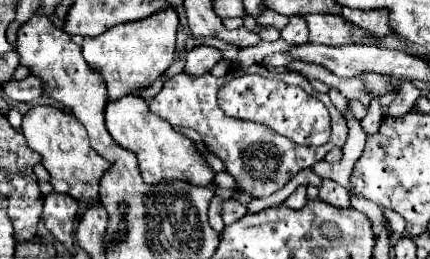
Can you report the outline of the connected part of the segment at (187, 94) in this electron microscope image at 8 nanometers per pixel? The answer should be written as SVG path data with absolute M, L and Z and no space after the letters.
M257 65L257 69L253 69L253 71L273 77L273 79L281 79L291 85L299 85L305 91L319 97L331 113L331 125L333 125L331 139L321 147L301 147L301 145L289 141L287 137L275 133L267 125L227 117L217 105L217 91L223 87L223 83L227 79L233 77L235 69L229 71L229 75L225 75L225 77L213 77L211 73L207 73L207 77L193 79L193 77L187 77L185 73L179 73L171 81L167 81L153 99L149 99L149 109L153 113L157 113L161 119L169 121L171 125L195 129L201 135L205 147L211 153L215 153L217 157L221 157L221 161L225 163L225 171L235 177L235 183L237 183L235 193L247 193L253 199L261 199L261 197L269 197L275 191L279 191L291 179L291 175L295 175L297 171L321 161L333 147L343 147L347 141L347 121L337 111L337 107L329 101L329 95L313 91L313 87L307 83L307 79L303 75L293 73L293 71L291 73L269 73L261 65Z

